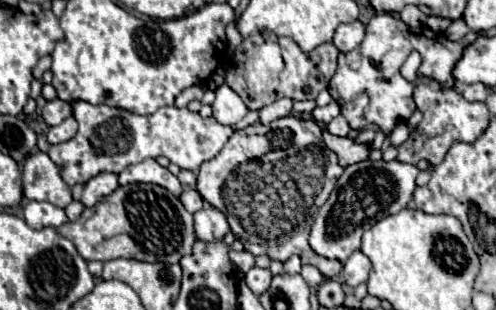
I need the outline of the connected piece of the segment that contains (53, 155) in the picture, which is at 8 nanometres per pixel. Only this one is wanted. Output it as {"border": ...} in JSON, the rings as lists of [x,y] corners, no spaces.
{"border":[[[112,107],[110,117],[112,117],[112,139],[108,139],[108,145],[104,147],[104,151],[98,151],[82,135],[76,135],[66,143],[48,147],[50,159],[60,167],[60,175],[70,187],[74,187],[76,183],[86,183],[98,173],[120,173],[128,165],[140,163],[146,157],[156,159],[160,155],[168,157],[170,163],[176,163],[180,169],[188,169],[196,173],[204,161],[220,153],[220,149],[232,135],[232,129],[220,125],[214,117],[202,119],[198,113],[192,113],[186,107],[184,109],[162,107],[152,115],[136,115],[136,113]]]}

